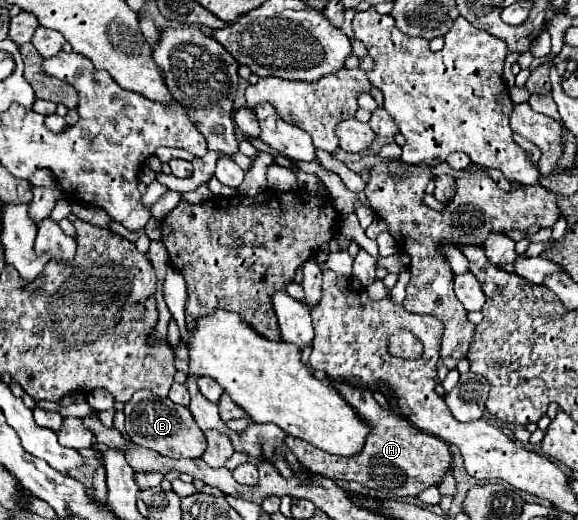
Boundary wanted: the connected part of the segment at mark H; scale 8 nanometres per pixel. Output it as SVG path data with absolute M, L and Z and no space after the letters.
M326 379L326 381L370 427L370 433L366 435L366 443L362 451L356 453L354 457L330 455L326 451L320 451L318 447L312 447L302 439L286 437L286 447L298 457L298 461L306 469L310 469L312 473L322 473L324 477L330 477L334 481L354 481L368 487L370 491L382 495L394 495L394 497L416 497L426 487L438 485L442 481L442 475L452 461L448 445L442 439L420 431L408 419L396 413L392 407L380 405L368 389L354 387L354 385L340 385L340 381L334 379Z

